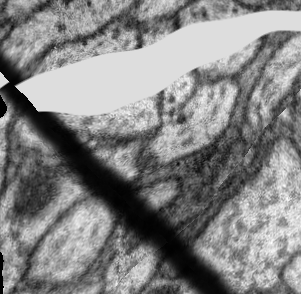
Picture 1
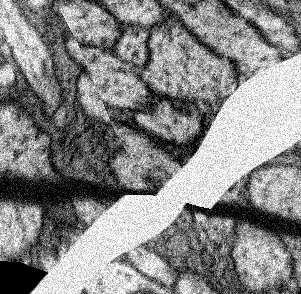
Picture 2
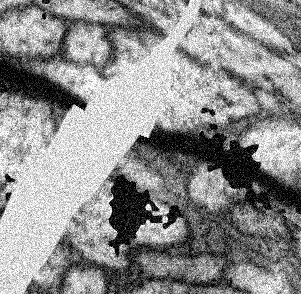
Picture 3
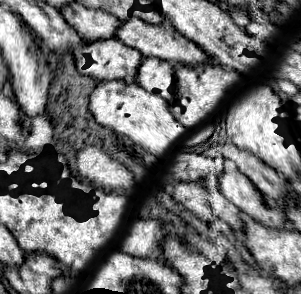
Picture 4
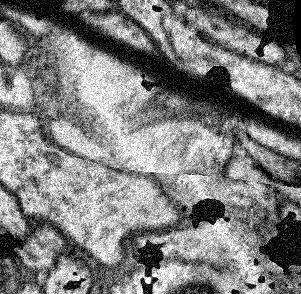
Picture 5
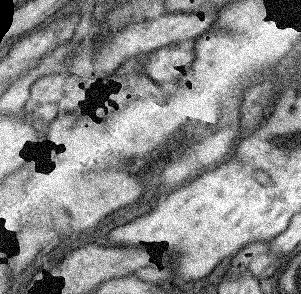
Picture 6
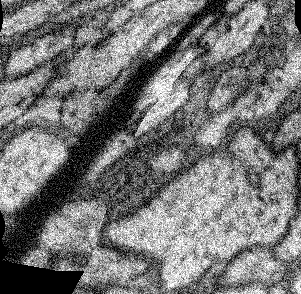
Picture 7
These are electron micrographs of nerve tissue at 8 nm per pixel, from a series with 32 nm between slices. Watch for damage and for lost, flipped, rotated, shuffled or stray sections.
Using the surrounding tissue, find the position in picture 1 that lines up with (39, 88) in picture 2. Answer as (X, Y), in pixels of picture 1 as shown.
(275, 93)

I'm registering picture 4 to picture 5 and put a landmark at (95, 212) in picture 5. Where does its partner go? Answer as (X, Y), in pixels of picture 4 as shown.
(86, 237)

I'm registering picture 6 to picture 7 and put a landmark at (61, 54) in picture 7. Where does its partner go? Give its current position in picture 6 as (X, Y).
(58, 50)

